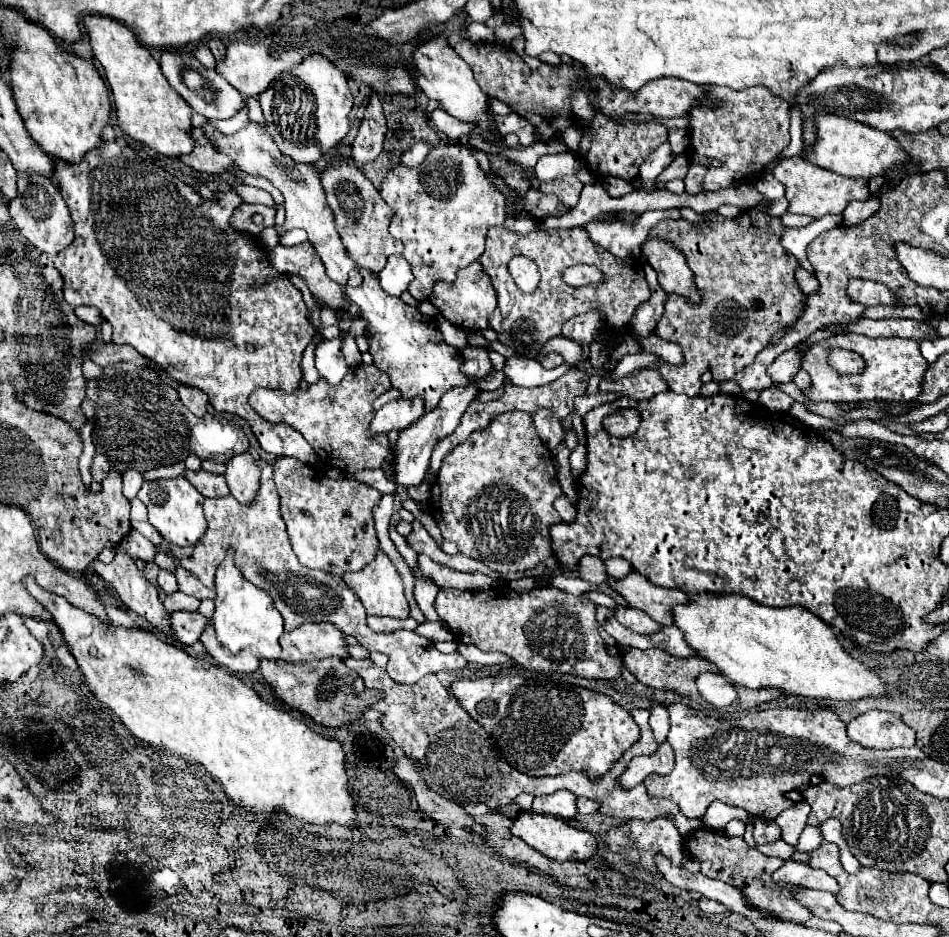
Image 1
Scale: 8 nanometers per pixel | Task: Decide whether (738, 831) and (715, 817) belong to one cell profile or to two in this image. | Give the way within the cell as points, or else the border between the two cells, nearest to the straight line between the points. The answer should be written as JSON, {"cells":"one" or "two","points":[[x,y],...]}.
{"cells":"two","points":[[723,831],[725,830],[726,825],[731,820],[734,819],[741,820],[743,821],[743,823],[746,823],[747,825]]}

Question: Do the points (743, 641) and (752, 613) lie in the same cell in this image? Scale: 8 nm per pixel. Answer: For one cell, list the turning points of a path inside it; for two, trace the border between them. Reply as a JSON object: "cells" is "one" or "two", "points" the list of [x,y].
{"cells":"one","points":[[754,625]]}

